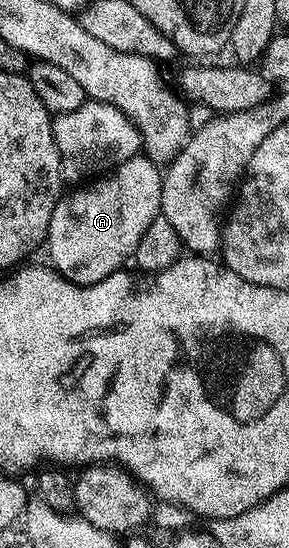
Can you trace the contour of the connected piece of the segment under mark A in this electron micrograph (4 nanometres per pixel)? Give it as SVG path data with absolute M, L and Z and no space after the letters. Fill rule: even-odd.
M140 154L112 169L107 175L74 189L73 194L60 197L50 218L45 241L50 265L75 285L93 285L103 281L109 274L120 271L126 265L124 263L128 263L134 255L137 243L149 228L150 222L160 215L162 182L160 167Z

